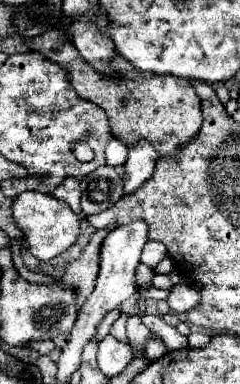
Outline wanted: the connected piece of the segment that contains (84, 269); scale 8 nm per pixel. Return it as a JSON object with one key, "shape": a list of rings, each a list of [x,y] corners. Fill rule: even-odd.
{"shape":[[[98,229],[92,235],[92,239],[86,245],[82,257],[68,265],[66,275],[62,279],[62,283],[66,287],[74,287],[76,299],[78,299],[78,311],[82,311],[82,303],[86,303],[86,299],[94,291],[94,281],[96,281],[96,275],[98,275],[98,247],[100,247],[106,231],[110,231],[110,229]]]}

